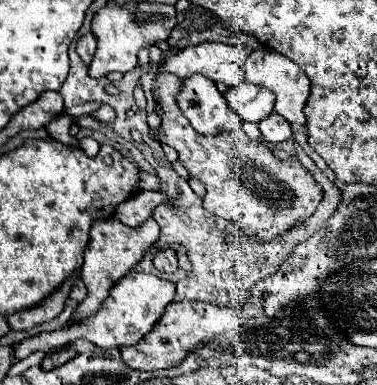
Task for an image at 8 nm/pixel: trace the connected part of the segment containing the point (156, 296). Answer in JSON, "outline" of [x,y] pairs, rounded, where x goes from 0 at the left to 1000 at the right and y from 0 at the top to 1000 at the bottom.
{"outline":[[[345,704],[334,719],[324,719],[297,751],[292,766],[281,771],[281,782],[271,787],[265,813],[244,818],[239,829],[218,834],[212,844],[191,844],[191,849],[170,849],[154,855],[143,865],[106,865],[95,875],[74,875],[58,891],[48,891],[48,938],[64,932],[69,922],[106,912],[106,906],[154,906],[164,896],[196,891],[202,881],[228,881],[239,891],[249,891],[265,906],[297,906],[297,901],[334,901],[334,896],[361,896],[435,818],[440,792],[462,777],[467,745],[451,730],[435,730],[414,714],[393,714],[393,709],[361,709]]]}

